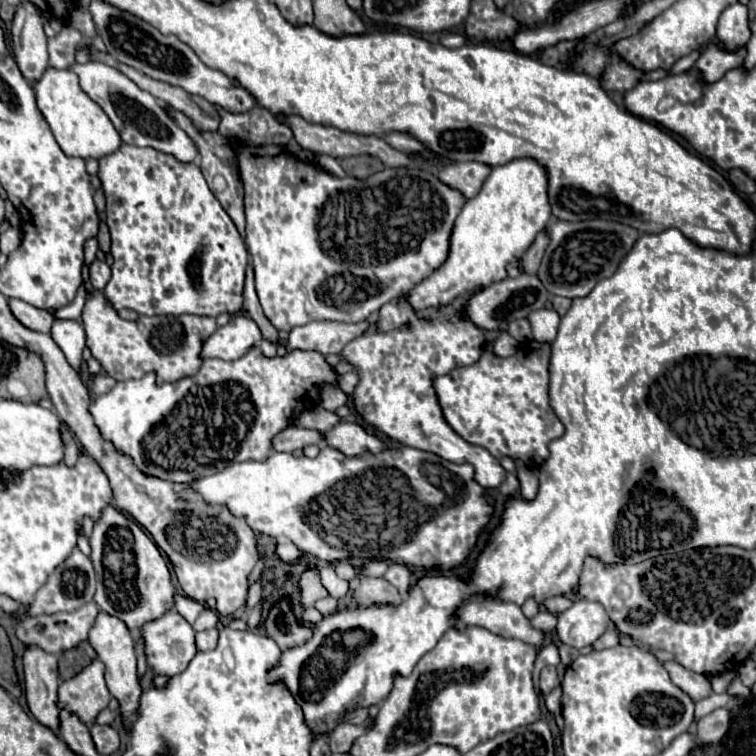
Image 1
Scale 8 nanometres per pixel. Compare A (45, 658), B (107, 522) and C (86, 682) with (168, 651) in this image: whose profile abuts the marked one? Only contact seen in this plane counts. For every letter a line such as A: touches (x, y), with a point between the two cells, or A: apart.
A: apart
B: touches (156, 620)
C: apart

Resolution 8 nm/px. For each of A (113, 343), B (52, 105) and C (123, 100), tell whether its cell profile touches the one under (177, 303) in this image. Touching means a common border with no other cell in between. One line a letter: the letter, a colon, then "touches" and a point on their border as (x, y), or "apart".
A: touches (177, 315)
B: touches (111, 152)
C: touches (160, 151)

